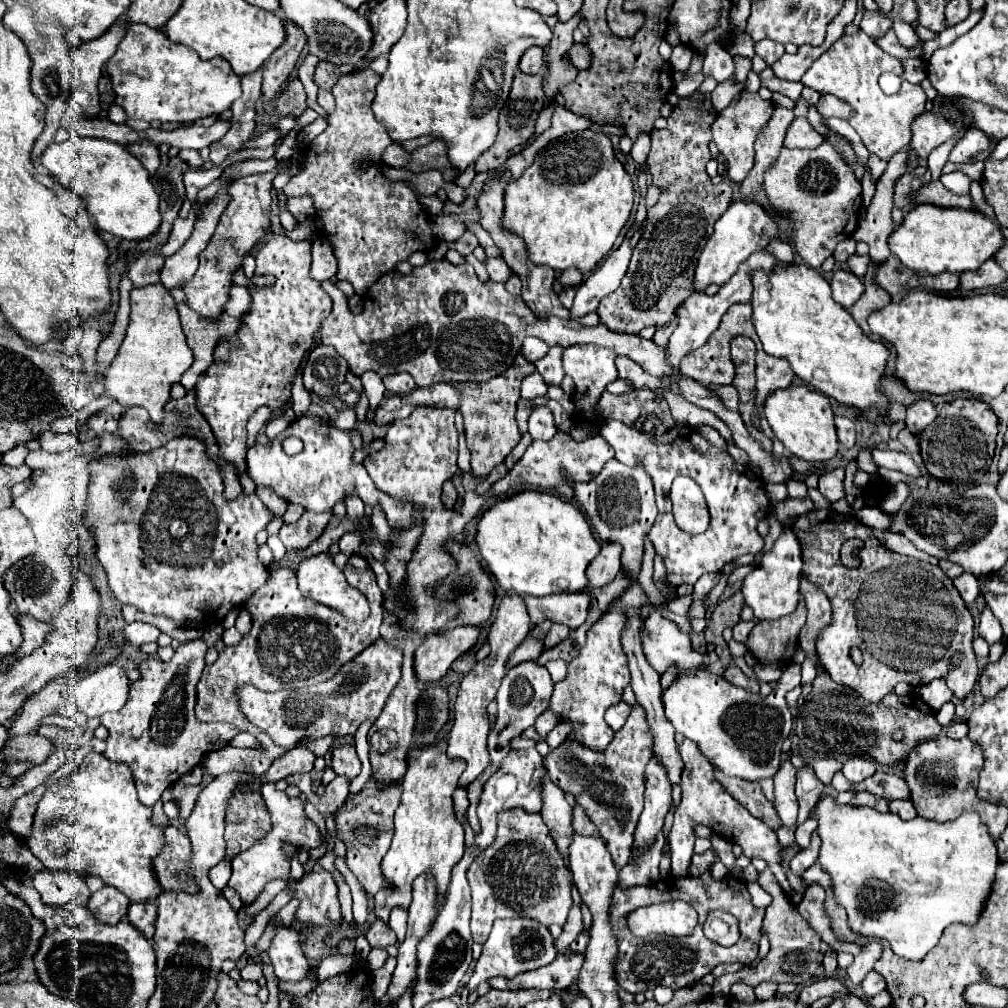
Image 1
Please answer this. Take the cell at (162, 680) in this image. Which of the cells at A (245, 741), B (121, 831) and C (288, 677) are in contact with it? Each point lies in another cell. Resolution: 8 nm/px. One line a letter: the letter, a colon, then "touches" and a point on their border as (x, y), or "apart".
A: touches (234, 737)
B: touches (132, 778)
C: touches (204, 721)

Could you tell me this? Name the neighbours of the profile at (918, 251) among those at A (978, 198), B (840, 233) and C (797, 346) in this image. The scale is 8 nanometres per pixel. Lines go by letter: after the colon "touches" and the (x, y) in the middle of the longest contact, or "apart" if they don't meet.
A: touches (987, 215)
B: apart
C: apart

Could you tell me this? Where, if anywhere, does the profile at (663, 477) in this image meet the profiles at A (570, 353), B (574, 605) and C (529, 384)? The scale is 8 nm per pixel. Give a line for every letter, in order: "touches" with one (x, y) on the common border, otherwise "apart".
A: touches (601, 426)
B: apart
C: apart

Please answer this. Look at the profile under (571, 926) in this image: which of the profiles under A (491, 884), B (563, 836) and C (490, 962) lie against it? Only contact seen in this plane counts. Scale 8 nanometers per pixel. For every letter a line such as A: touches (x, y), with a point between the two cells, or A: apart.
A: touches (567, 916)
B: apart
C: touches (555, 946)

